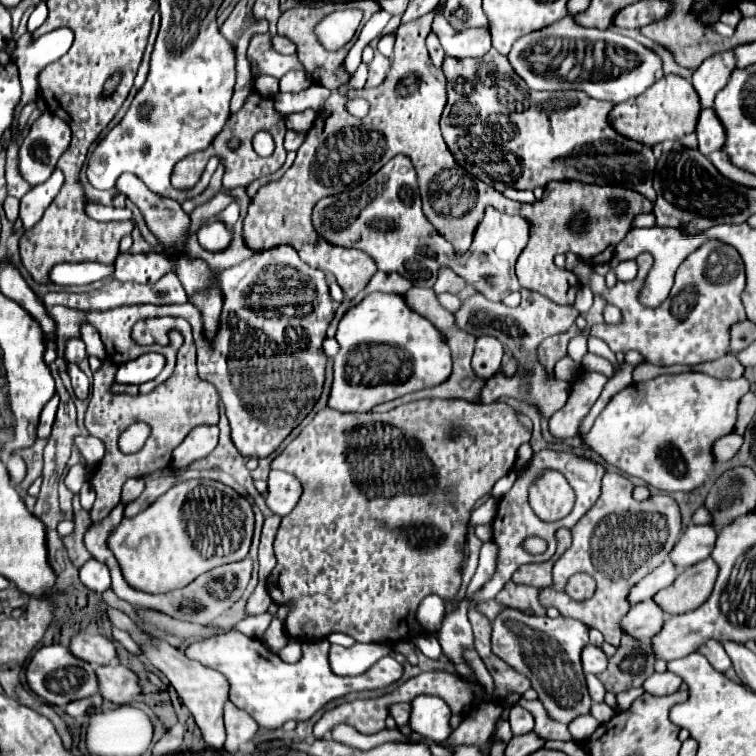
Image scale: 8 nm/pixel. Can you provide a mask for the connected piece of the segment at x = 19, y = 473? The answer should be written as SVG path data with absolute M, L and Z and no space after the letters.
M13 454L13 458L7 460L7 472L9 472L9 476L11 476L11 482L13 482L15 486L19 486L21 480L25 478L25 462L21 460L19 454Z

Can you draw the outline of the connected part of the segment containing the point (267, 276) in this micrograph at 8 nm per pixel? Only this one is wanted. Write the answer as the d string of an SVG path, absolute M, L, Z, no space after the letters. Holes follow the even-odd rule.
M275 246L271 250L261 250L255 252L249 260L241 262L227 268L219 274L212 275L207 268L205 262L201 260L191 260L187 252L181 252L177 262L169 260L167 254L163 252L139 252L139 254L131 254L131 252L121 252L115 260L115 278L123 280L123 282L139 282L139 284L147 284L147 282L157 282L165 272L169 272L171 268L177 270L179 280L185 288L185 292L191 296L197 290L205 290L209 286L213 278L217 279L223 294L223 312L221 312L221 320L219 320L219 332L215 334L215 338L207 340L207 336L203 336L203 322L201 322L201 312L199 308L195 308L195 304L187 302L181 306L153 306L153 304L139 304L139 306L119 306L119 308L109 308L103 312L82 312L77 308L65 308L65 306L53 306L49 308L51 312L51 320L55 320L57 330L55 330L55 344L57 344L57 356L63 356L65 350L65 340L67 338L79 337L80 326L87 322L93 324L99 334L101 340L105 344L105 352L107 356L117 362L129 362L137 356L143 354L143 346L137 346L131 338L131 328L137 320L141 318L151 318L151 316L183 316L191 328L193 328L193 338L197 344L197 368L199 368L199 376L207 382L211 382L223 404L225 404L225 414L229 418L229 426L231 426L231 440L235 444L235 448L247 456L247 458L265 458L269 454L273 454L273 450L291 434L291 430L301 424L301 420L311 412L313 404L319 400L321 396L321 388L323 388L323 380L325 380L325 354L321 352L321 342L325 340L325 332L329 322L333 320L335 310L339 308L339 304L329 296L329 288L327 282L323 282L325 274L321 270L315 270L311 266L307 266L297 252L291 246ZM265 378L281 378L281 388L277 388L275 396L263 396L257 390L257 384L267 384Z

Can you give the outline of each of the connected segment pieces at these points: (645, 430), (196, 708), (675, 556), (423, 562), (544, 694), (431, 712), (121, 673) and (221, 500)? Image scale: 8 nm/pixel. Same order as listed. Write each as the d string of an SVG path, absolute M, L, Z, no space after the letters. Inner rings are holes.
M701 372L663 374L641 383L641 390L633 383L617 392L581 440L627 476L637 476L659 490L691 492L713 474L711 444L733 430L737 404L745 392L749 392L745 378L717 380Z
M153 636L145 646L141 646L141 650L145 652L145 656L149 658L149 662L161 670L169 684L177 690L177 694L181 696L183 704L189 708L189 712L193 714L199 730L201 730L201 736L203 740L221 750L223 748L223 742L225 742L225 726L223 726L223 706L225 702L229 702L229 684L227 684L227 678L221 676L221 672L215 672L195 660L189 660L179 648L171 646L169 642L165 642L163 638L157 638Z
M707 524L707 526L687 526L687 530L683 532L683 536L679 538L679 542L675 544L675 548L671 550L669 560L679 568L689 568L691 564L697 564L705 558L709 558L713 546L715 546L715 530Z
M423 398L417 402L409 402L403 406L397 406L389 412L339 412L329 406L321 408L313 420L301 430L299 436L295 436L281 454L277 454L271 462L273 470L283 470L293 474L301 484L303 484L303 494L297 502L297 508L291 510L281 520L277 538L275 538L275 556L277 556L277 566L271 572L267 586L273 602L277 604L295 604L291 608L285 628L289 636L295 636L299 640L319 640L325 638L331 632L343 632L357 642L399 642L399 640L411 640L419 634L423 634L421 626L415 620L415 610L419 602L427 594L441 594L443 600L449 600L455 596L461 584L461 564L463 564L463 544L467 536L467 522L469 514L475 506L477 500L483 496L491 494L495 482L509 474L515 460L517 460L517 448L531 438L531 428L527 428L517 412L507 406L505 402L467 402L467 400L441 400L441 398Z
M505 608L491 622L491 650L515 672L531 680L531 688L547 708L551 720L569 724L579 714L589 714L591 698L581 668L581 648L589 642L589 628L573 618L537 618L519 608Z
M417 696L411 702L409 726L413 732L423 734L425 738L431 738L435 742L447 740L447 736L451 734L449 718L449 706L437 696Z
M121 664L101 666L95 670L95 674L99 680L99 694L107 702L131 704L133 694L141 692L141 688L137 686L137 676Z
M193 480L173 486L147 510L139 512L133 518L123 518L115 528L113 536L109 538L109 546L113 548L123 578L127 584L131 584L131 588L147 594L171 592L185 588L203 572L209 572L227 562L243 560L247 556L253 536L251 504L235 490L213 480L199 480L199 488L191 492L193 488ZM189 492L191 496L187 496ZM219 518L223 532L219 532Z

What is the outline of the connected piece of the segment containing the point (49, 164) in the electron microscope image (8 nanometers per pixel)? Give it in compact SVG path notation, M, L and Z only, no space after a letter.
M43 112L23 138L19 148L19 172L31 184L45 182L59 156L67 150L71 140L71 128L65 120L51 112Z

